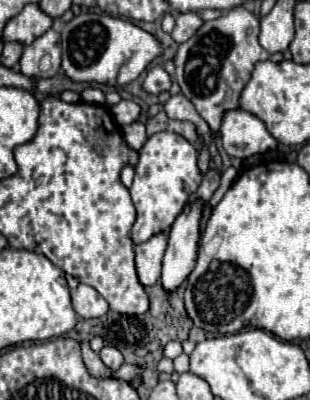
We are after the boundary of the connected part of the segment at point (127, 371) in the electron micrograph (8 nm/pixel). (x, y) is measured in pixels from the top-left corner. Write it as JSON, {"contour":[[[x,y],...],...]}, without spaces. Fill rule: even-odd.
{"contour":[[[124,363],[112,377],[114,379],[122,379],[122,381],[128,381],[128,383],[132,383],[132,379],[136,377],[140,373],[140,367],[136,367],[136,365],[128,365],[128,363]]]}

